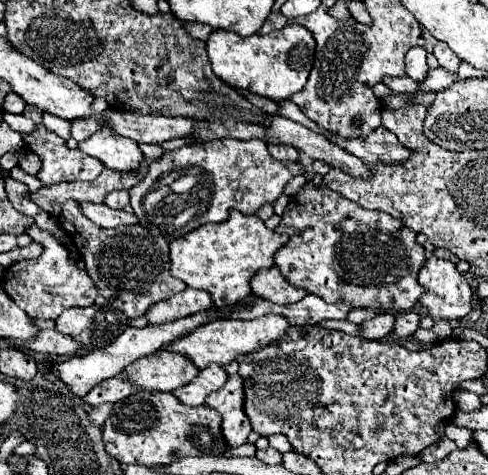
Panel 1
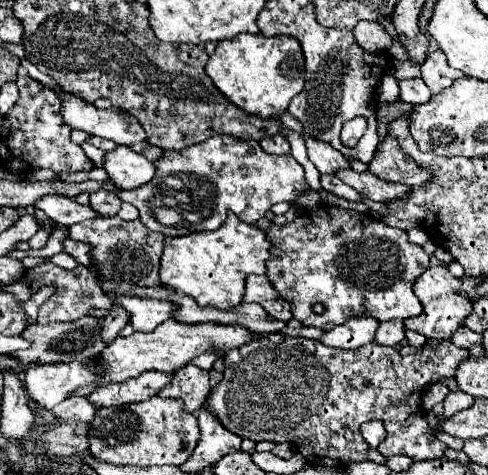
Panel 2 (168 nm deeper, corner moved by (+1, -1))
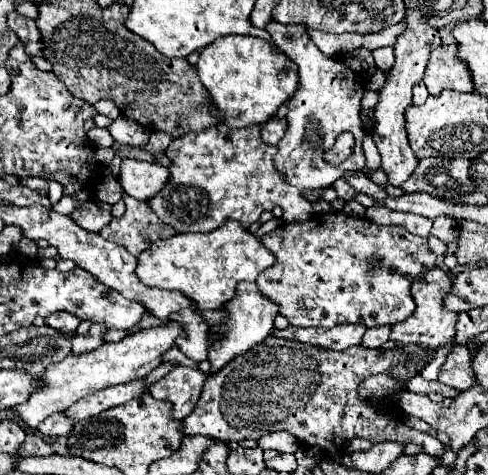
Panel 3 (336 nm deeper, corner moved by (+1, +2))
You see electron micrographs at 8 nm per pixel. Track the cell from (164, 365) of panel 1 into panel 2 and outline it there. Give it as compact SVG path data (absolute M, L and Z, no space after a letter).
M145 372L137 378L131 378L121 384L109 384L103 388L97 388L89 394L89 402L95 408L107 408L107 406L123 406L131 402L143 402L151 396L157 396L157 392L171 382L171 374L163 372Z

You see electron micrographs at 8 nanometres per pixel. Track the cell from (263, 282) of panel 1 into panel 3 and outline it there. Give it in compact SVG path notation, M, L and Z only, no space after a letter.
M239 281L237 295L231 299L231 303L225 305L225 309L229 311L229 321L223 327L211 327L213 333L221 333L221 341L209 345L211 373L219 371L235 355L241 355L243 351L249 351L255 343L261 343L271 333L273 319L279 313L279 305L267 299L263 293L259 293L259 287L255 281Z

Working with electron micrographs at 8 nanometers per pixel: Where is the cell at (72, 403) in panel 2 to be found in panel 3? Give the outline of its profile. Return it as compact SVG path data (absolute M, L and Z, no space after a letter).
M53 413L53 415L49 415L37 429L43 433L43 435L47 435L47 437L57 437L57 435L69 435L71 433L71 429L73 429L73 421L65 415L65 413Z

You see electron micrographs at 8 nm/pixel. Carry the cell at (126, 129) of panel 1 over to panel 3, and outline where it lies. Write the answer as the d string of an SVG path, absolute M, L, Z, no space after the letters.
M119 115L115 123L111 123L107 129L111 137L123 145L139 147L139 145L145 145L149 139L149 131L143 125L139 125L135 119L129 119L125 115Z

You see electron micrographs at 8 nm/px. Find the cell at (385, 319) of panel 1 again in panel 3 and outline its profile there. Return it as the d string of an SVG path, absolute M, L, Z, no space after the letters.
M347 323L347 325L339 325L333 329L323 329L323 327L287 327L283 331L275 331L277 337L285 337L285 339L297 339L303 343L311 343L317 347L325 347L325 349L349 349L353 345L359 345L363 335L367 331L367 325L363 323Z

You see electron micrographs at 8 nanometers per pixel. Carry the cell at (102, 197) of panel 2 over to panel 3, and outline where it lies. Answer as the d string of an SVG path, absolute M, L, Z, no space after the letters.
M89 199L83 207L79 207L71 213L71 219L79 227L97 233L111 221L111 205L97 201L97 199Z

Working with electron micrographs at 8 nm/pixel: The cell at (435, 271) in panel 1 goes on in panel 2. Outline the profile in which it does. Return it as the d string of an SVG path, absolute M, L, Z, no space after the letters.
M431 266L427 272L423 272L415 280L413 292L423 304L423 312L417 318L407 318L403 324L405 324L405 330L415 330L425 338L449 340L455 334L455 330L463 326L463 320L471 314L471 300L461 288L461 280L451 276L447 266Z

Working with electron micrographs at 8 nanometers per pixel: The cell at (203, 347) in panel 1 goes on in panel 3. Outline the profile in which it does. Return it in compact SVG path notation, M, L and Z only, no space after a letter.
M165 321L157 327L135 331L127 335L123 341L103 343L103 347L97 347L95 351L81 353L81 355L69 355L63 361L47 367L47 371L41 375L45 381L45 387L41 391L35 391L27 403L15 407L15 413L19 415L21 421L25 421L25 425L37 427L45 417L49 417L55 411L69 409L75 401L83 399L85 395L91 395L105 387L141 379L163 363L163 355L171 347L175 347L175 341L181 333L183 333L181 323Z

